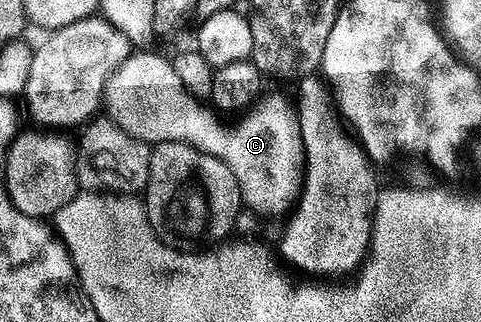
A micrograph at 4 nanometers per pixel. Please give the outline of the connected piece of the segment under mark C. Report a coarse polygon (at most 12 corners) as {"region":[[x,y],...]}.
{"region":[[129,53],[104,84],[113,124],[185,142],[231,172],[254,213],[304,180],[293,103],[265,93],[233,126],[171,61]]}

